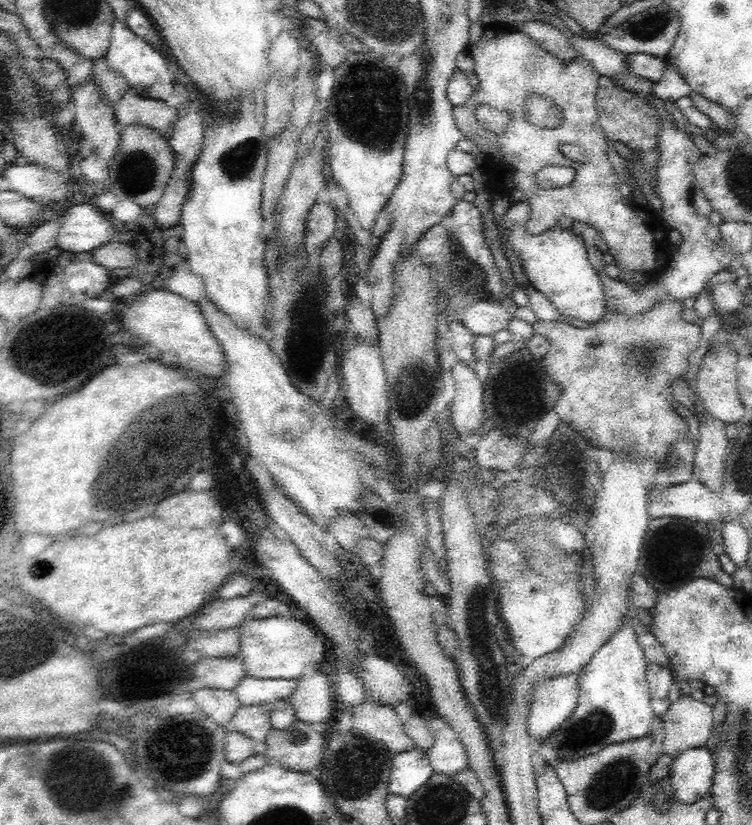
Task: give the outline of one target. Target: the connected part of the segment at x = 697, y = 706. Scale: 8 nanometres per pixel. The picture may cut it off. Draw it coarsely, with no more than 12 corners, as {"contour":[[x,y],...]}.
{"contour":[[680,696],[662,716],[662,756],[704,748],[714,706]]}

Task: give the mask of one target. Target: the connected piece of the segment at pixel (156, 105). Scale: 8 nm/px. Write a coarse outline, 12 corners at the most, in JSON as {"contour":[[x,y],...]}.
{"contour":[[132,88],[112,106],[120,132],[144,124],[166,138],[180,112]]}

